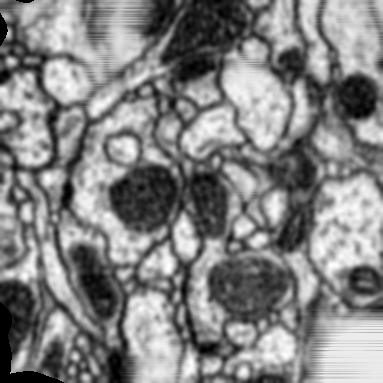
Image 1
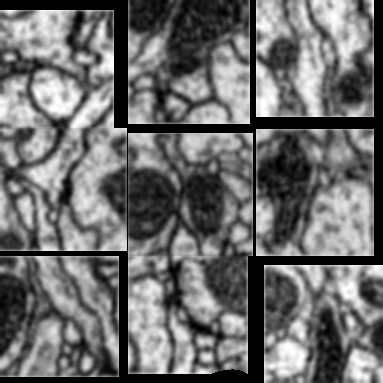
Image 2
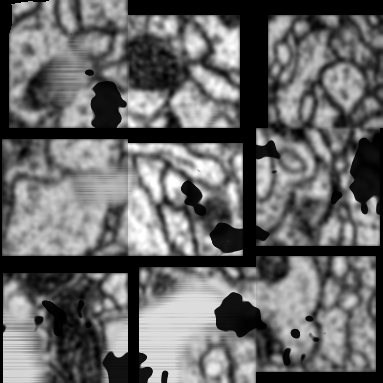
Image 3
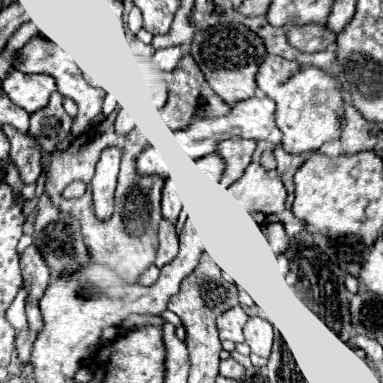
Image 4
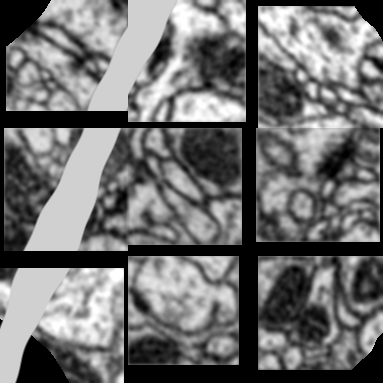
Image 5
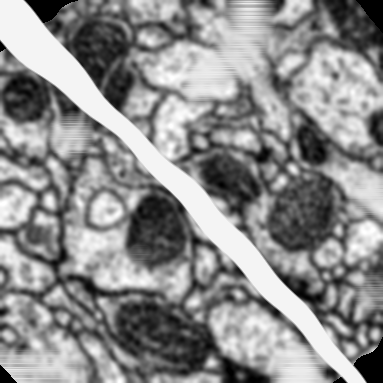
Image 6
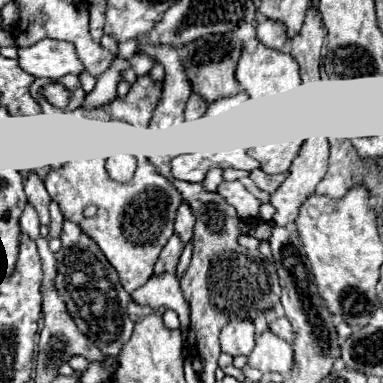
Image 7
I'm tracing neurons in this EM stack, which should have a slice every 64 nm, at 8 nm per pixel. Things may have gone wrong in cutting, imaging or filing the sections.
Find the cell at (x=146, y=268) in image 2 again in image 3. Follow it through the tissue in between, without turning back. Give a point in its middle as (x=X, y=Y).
(x=178, y=229)

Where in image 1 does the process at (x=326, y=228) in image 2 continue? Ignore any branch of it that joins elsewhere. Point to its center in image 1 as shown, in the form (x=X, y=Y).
(x=347, y=218)

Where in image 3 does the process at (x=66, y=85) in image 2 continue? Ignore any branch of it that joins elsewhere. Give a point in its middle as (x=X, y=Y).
(x=344, y=84)

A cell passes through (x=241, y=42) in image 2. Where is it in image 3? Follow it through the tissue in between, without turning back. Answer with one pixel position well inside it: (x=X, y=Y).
(x=94, y=44)

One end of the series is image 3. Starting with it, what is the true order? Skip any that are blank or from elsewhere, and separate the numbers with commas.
3, 4, 5, 7, 6, 1, 2

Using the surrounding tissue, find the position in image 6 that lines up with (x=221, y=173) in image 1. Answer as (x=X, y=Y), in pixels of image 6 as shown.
(x=216, y=145)

